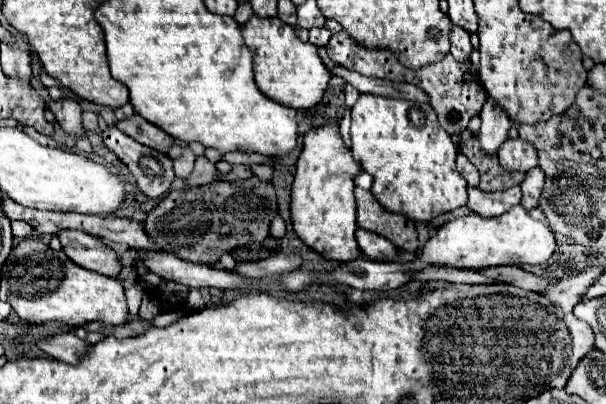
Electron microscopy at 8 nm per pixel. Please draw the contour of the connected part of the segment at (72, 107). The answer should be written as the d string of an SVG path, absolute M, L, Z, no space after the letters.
M62 100L62 102L50 102L48 108L54 112L56 122L60 128L70 136L82 136L82 110L76 100Z

